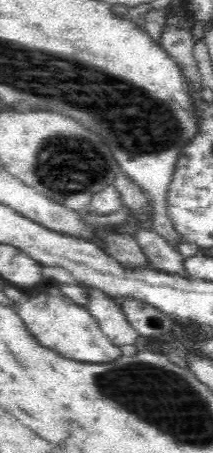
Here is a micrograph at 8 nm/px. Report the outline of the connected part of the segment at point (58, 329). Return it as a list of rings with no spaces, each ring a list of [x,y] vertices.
[[[38,295],[38,297],[30,297],[26,303],[17,305],[16,310],[24,325],[28,327],[28,331],[38,340],[38,343],[44,347],[48,347],[68,359],[78,359],[78,361],[86,361],[92,363],[108,363],[120,357],[120,346],[112,343],[103,331],[100,329],[98,322],[85,306],[78,305],[66,297],[52,297],[52,295]]]

